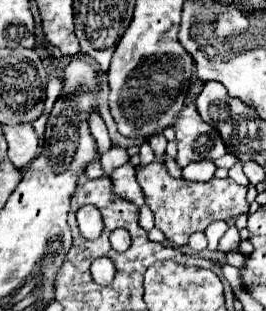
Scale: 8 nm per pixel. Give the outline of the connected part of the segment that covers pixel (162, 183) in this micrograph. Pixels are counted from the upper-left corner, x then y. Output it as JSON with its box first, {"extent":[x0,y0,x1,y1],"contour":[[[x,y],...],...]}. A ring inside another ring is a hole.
{"extent":[135,133,249,247],"contour":[[[159,133],[149,137],[149,145],[155,151],[155,161],[145,165],[145,167],[135,167],[137,173],[137,183],[143,189],[145,203],[155,215],[155,227],[163,231],[163,235],[177,247],[187,245],[189,235],[197,231],[205,231],[209,223],[245,215],[249,213],[249,203],[245,199],[247,187],[237,185],[233,179],[217,179],[213,177],[207,183],[195,183],[195,181],[185,181],[185,179],[173,179],[169,177],[165,165],[161,163],[161,157],[165,153],[167,139]]]}

